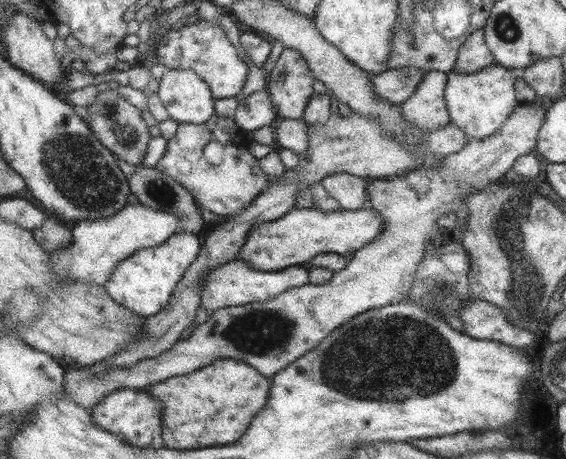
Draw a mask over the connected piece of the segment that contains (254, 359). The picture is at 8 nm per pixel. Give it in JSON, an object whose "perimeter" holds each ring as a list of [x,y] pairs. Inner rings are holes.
{"perimeter":[[[522,103],[494,135],[467,142],[463,151],[440,160],[436,168],[414,168],[406,177],[368,180],[366,191],[370,202],[366,207],[380,213],[382,231],[370,244],[352,253],[347,265],[333,271],[326,284],[306,283],[289,288],[272,300],[212,311],[210,320],[194,328],[187,339],[180,339],[170,350],[156,358],[142,360],[136,366],[108,367],[95,375],[82,367],[67,369],[63,386],[65,392],[76,404],[92,411],[113,392],[145,390],[175,376],[192,374],[219,359],[243,361],[272,380],[347,320],[354,319],[361,312],[402,300],[437,232],[436,219],[445,212],[455,212],[468,195],[483,189],[486,184],[501,180],[520,156],[535,149],[544,123],[544,112],[542,106]]]}

